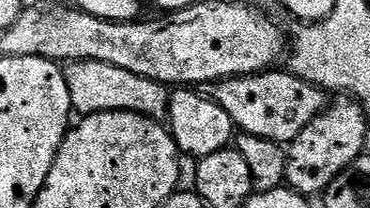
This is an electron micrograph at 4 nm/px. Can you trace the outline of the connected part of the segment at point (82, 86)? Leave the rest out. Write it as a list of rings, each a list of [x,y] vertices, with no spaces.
[[[75,62],[66,65],[64,71],[71,104],[78,115],[96,114],[103,110],[129,110],[133,114],[160,119],[166,113],[166,91],[149,78],[140,78],[123,68],[102,62]]]

